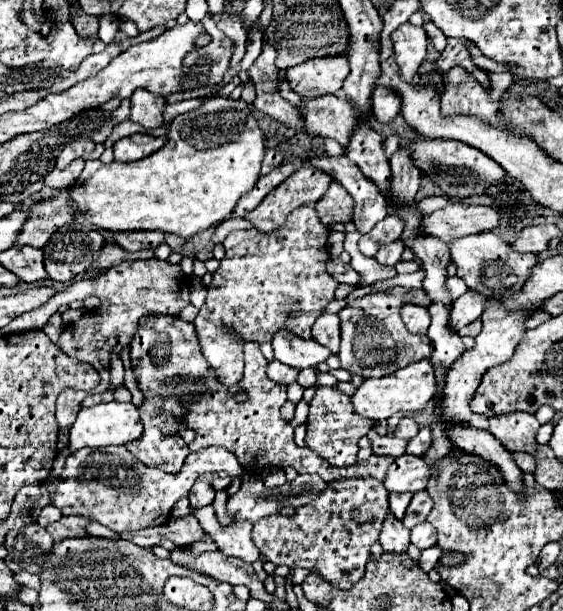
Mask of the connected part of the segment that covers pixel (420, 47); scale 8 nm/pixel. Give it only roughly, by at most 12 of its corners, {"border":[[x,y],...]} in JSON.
{"border":[[423,27],[393,31],[401,79],[411,83],[427,53]]}

